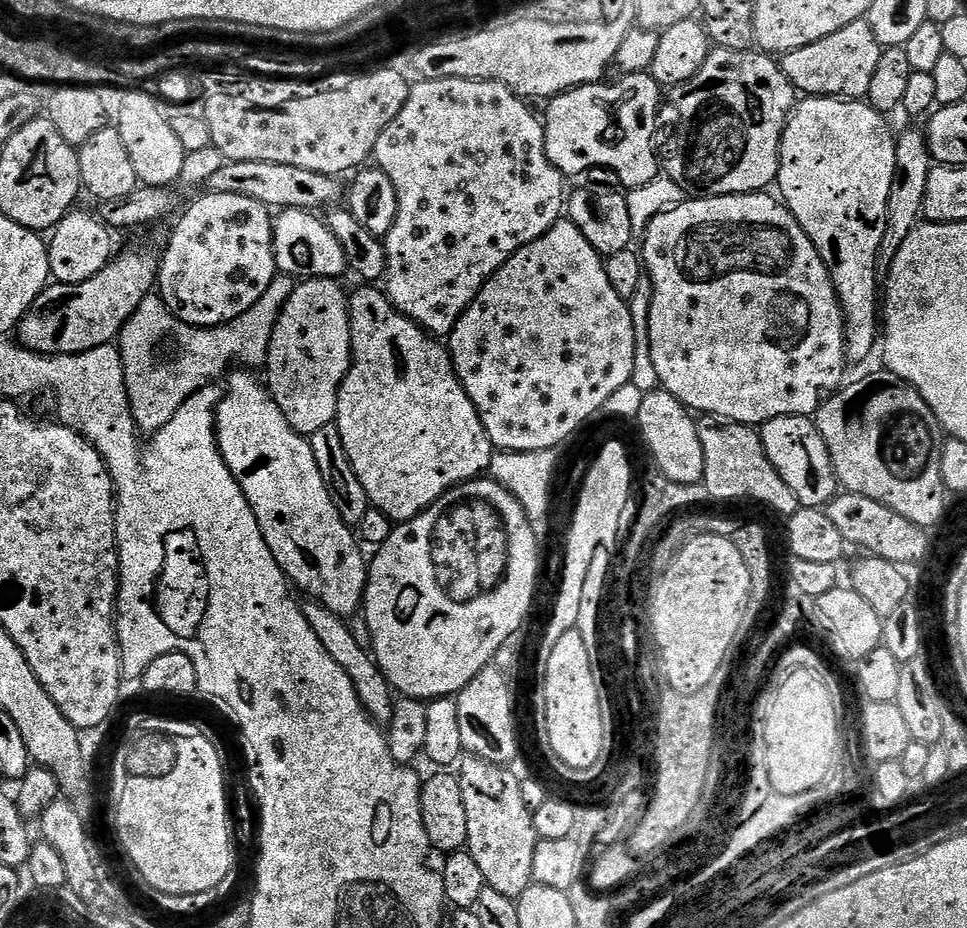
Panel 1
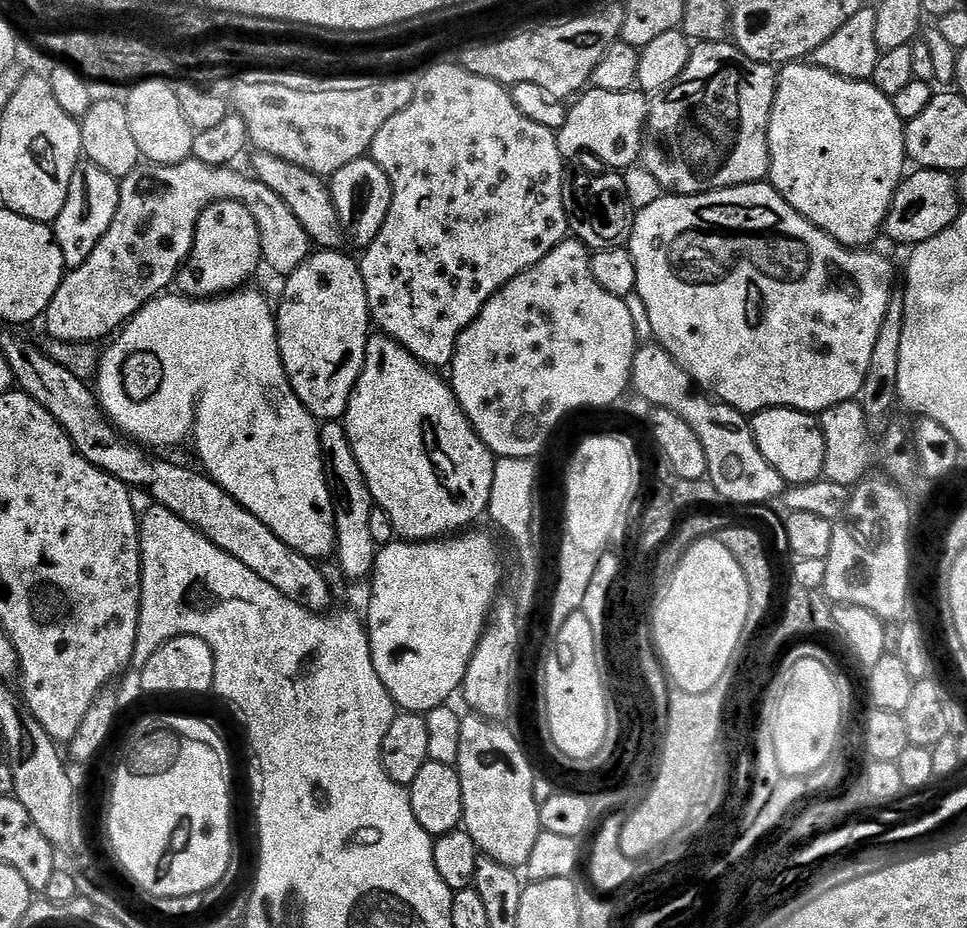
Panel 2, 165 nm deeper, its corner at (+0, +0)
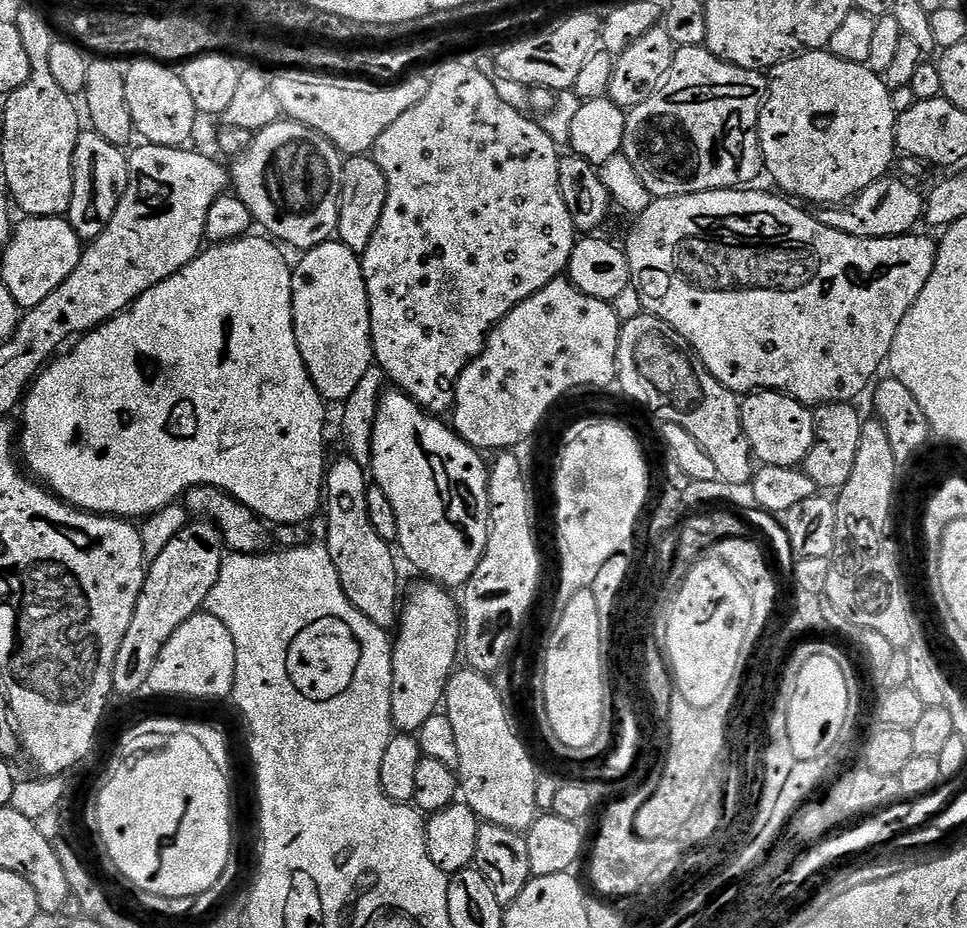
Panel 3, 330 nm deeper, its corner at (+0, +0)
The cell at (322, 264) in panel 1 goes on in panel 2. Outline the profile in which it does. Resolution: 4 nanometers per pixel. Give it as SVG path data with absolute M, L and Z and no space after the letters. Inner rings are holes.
M189 158L177 164L144 162L130 175L125 176L120 181L118 214L114 214L110 230L102 234L102 242L94 246L94 254L90 254L90 258L86 258L82 266L71 269L65 275L63 282L58 286L58 294L54 294L50 306L44 312L42 325L44 324L45 330L52 335L51 339L62 344L79 346L92 344L97 342L96 340L107 341L113 334L119 333L149 302L173 287L181 268L189 263L192 255L198 218L209 206L220 200L233 200L246 206L246 210L250 210L258 226L263 263L267 267L269 264L280 278L286 278L291 272L298 270L298 266L305 264L314 245L306 230L302 228L302 224L298 222L298 218L290 210L290 206L254 175L247 171L239 172L238 169L236 166L213 166Z

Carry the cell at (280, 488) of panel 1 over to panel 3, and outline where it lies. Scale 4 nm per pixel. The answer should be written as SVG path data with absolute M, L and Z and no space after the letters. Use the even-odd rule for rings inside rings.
M245 234L239 240L216 242L205 247L185 268L178 270L178 274L146 290L146 294L142 294L129 308L125 308L107 324L101 324L94 331L81 335L75 341L77 344L73 352L65 351L59 358L53 359L33 379L22 400L24 421L18 424L18 452L27 471L39 483L47 486L55 496L84 512L94 512L98 516L114 516L133 522L167 510L190 489L202 487L219 488L221 492L232 496L240 504L245 504L255 516L259 516L261 520L272 526L278 524L299 526L306 523L319 508L321 511L326 500L324 491L326 401L314 386L306 370L306 362L302 362L302 350L298 350L292 313L290 260L288 264L287 258L279 252L281 249L271 239L263 235L260 235L261 237L252 235Z

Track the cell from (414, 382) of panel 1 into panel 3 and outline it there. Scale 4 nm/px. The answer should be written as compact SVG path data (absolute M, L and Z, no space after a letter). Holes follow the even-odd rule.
M391 390L380 400L380 405L375 405L374 411L377 414L377 420L374 422L373 430L373 456L372 465L370 467L370 476L374 481L375 487L382 489L386 493L386 498L390 498L390 506L394 506L394 518L398 518L398 538L396 544L404 551L404 556L421 572L421 577L427 578L429 581L435 582L449 590L463 589L464 584L474 574L474 570L478 570L478 562L482 562L484 551L486 550L486 542L488 541L488 530L490 521L488 519L488 474L489 465L484 464L485 458L479 451L472 448L464 441L456 429L452 426L443 424L439 415L433 414L419 408L413 400L399 390Z

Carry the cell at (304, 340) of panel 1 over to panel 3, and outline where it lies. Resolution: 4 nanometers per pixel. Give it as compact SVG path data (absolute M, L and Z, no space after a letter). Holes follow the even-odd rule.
M339 239L327 240L325 244L319 244L307 249L300 261L295 261L292 268L292 313L294 314L294 334L298 338L298 350L302 350L302 362L306 362L306 370L314 382L314 386L319 390L325 401L348 400L360 388L360 383L364 380L364 375L368 372L368 367L373 367L374 357L372 355L372 331L370 330L370 306L368 305L368 291L366 290L366 278L364 277L364 265L361 257L354 250L350 250Z

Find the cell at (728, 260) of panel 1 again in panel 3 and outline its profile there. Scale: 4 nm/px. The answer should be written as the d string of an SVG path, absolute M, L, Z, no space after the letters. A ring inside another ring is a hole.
M747 187L719 188L713 192L699 192L698 194L686 194L685 196L661 196L653 199L652 205L650 205L641 216L635 217L635 219L631 221L632 229L628 232L626 251L628 253L628 261L630 262L630 274L632 275L631 287L634 289L634 292L636 288L637 294L640 295L640 304L644 307L641 309L643 309L647 315L662 318L662 322L666 322L666 326L674 326L674 330L678 330L678 334L682 334L682 338L686 338L688 347L696 353L698 359L706 366L706 370L710 370L710 374L714 374L714 378L718 378L718 382L722 382L722 386L726 386L731 392L737 394L781 392L790 398L794 398L799 404L807 404L809 406L842 404L855 401L855 396L862 395L863 392L867 390L868 383L870 383L870 388L873 381L877 379L876 371L878 371L880 367L882 369L885 367L890 350L894 346L894 334L898 334L898 326L902 326L902 318L906 318L910 306L914 306L914 302L918 302L918 294L922 294L926 282L930 282L930 274L934 270L938 255L937 241L935 239L932 241L928 236L916 236L917 234L909 234L907 236L887 236L886 238L870 238L869 240L851 236L850 234L842 234L842 230L834 230L830 226L826 226L820 219L813 215L813 213L811 216L810 213L803 212L803 210L800 209L803 207L801 207L799 203L793 202L783 195L775 194L776 196L771 196L768 192L752 191L756 190L749 190Z

